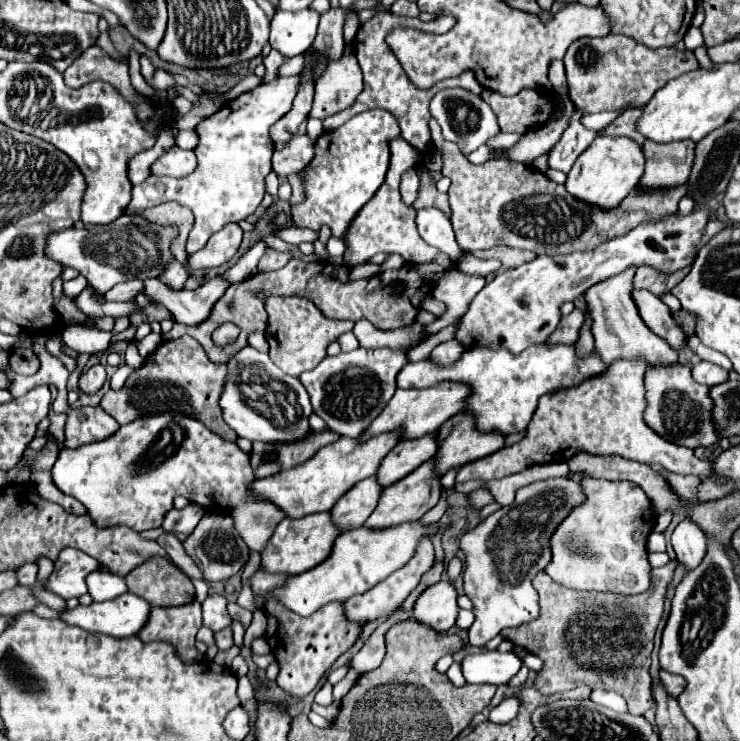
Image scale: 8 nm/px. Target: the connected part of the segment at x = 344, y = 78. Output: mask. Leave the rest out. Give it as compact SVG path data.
M348 45L342 59L332 61L318 77L310 117L324 119L328 115L334 115L350 107L360 93L362 93L362 71L358 69L356 55Z

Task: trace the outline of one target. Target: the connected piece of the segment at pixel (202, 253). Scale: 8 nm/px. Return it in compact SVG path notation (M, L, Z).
M230 223L230 225L226 225L226 229L218 231L214 237L210 237L210 241L206 243L204 249L190 255L188 265L194 271L206 269L206 267L220 267L234 257L240 243L242 243L242 229L238 227L238 223Z

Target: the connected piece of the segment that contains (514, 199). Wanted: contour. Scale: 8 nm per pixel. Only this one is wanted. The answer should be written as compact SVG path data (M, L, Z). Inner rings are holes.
M434 118L430 119L429 128L436 149L443 154L442 175L452 179L448 189L452 211L450 223L456 243L464 253L490 249L494 245L510 245L536 255L590 251L598 247L598 243L620 237L632 229L632 225L644 217L644 209L650 211L648 219L678 211L678 201L688 191L688 183L668 189L636 187L618 207L606 211L598 205L572 197L566 193L564 185L550 181L544 173L530 169L530 165L510 161L486 161L482 165L472 165L455 143L442 141L441 128Z

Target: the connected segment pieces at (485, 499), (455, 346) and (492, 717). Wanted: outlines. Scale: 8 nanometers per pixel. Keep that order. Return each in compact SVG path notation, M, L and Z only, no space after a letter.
M484 485L484 487L480 487L480 489L476 489L476 491L472 491L472 495L470 495L470 505L472 507L476 507L476 511L480 511L484 505L488 505L488 503L492 503L492 495L490 495L490 489Z
M452 339L452 341L446 341L446 343L436 345L434 351L432 351L432 359L434 359L438 365L448 367L448 365L452 365L454 361L458 361L464 351L466 351L466 347L464 347L458 339Z
M506 697L498 707L494 707L489 714L489 720L492 723L508 723L518 715L520 709L520 701L516 701L516 697Z

